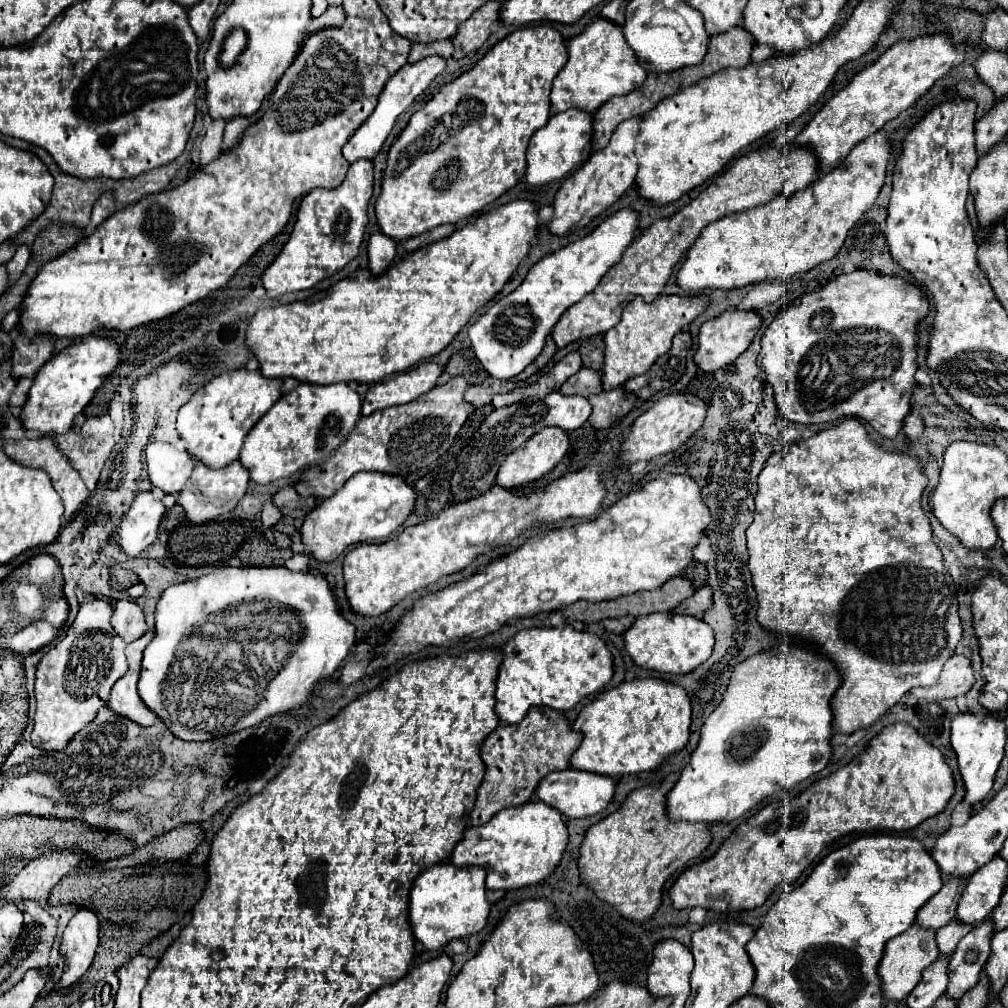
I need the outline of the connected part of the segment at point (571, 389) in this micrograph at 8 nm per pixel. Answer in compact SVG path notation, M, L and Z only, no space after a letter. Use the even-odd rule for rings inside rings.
M580 368L560 388L560 392L564 394L582 394L582 396L598 394L600 390L602 390L602 374L592 368Z

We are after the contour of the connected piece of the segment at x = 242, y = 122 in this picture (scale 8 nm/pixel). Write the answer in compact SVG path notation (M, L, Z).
M260 110L254 118L234 118L234 122L226 122L222 150L228 150L228 148L232 148L234 144L238 144L238 140L242 138L242 132L244 132L252 122L256 122L258 116L262 116L262 110Z

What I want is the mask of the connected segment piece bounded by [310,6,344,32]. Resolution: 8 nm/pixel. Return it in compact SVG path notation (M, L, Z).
M332 6L320 18L316 18L314 26L310 26L310 32L320 30L320 28L326 28L326 26L340 26L342 24L342 18L344 18L344 10L340 6Z

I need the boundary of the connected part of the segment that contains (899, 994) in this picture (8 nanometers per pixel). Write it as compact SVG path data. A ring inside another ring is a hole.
M910 926L904 934L892 938L884 948L884 958L878 966L878 978L882 988L882 998L888 1002L902 1002L920 982L922 970L928 968L938 958L938 948L934 942L934 932L922 930L918 926Z

